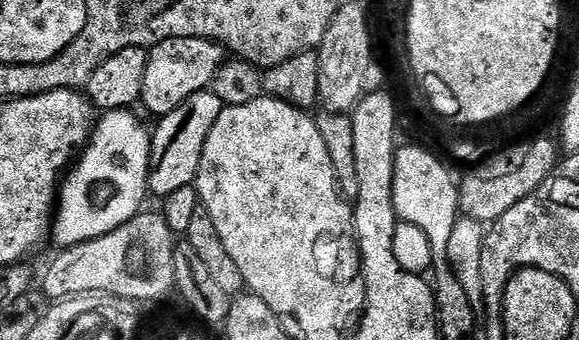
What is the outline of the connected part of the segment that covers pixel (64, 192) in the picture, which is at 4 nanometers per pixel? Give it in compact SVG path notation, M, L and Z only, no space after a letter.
M126 109L123 111L106 111L100 116L101 120L96 120L95 126L92 128L88 143L85 144L83 150L76 156L75 162L68 168L67 174L64 176L63 182L59 187L59 202L55 207L55 218L51 223L51 239L58 244L58 248L74 247L80 243L91 241L95 237L103 237L107 233L111 233L115 229L119 229L119 225L123 225L127 221L131 221L142 210L141 202L147 199L147 188L149 186L149 141L151 138L150 132L145 131L145 127L139 120L133 116L132 110Z

